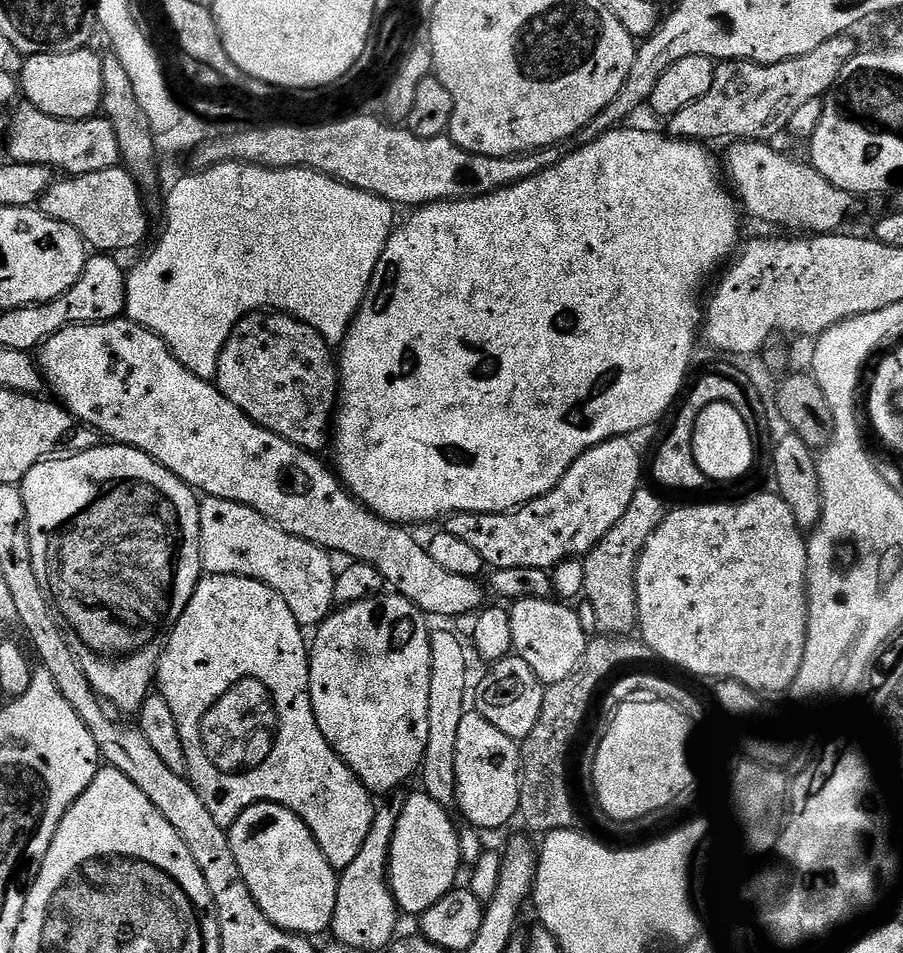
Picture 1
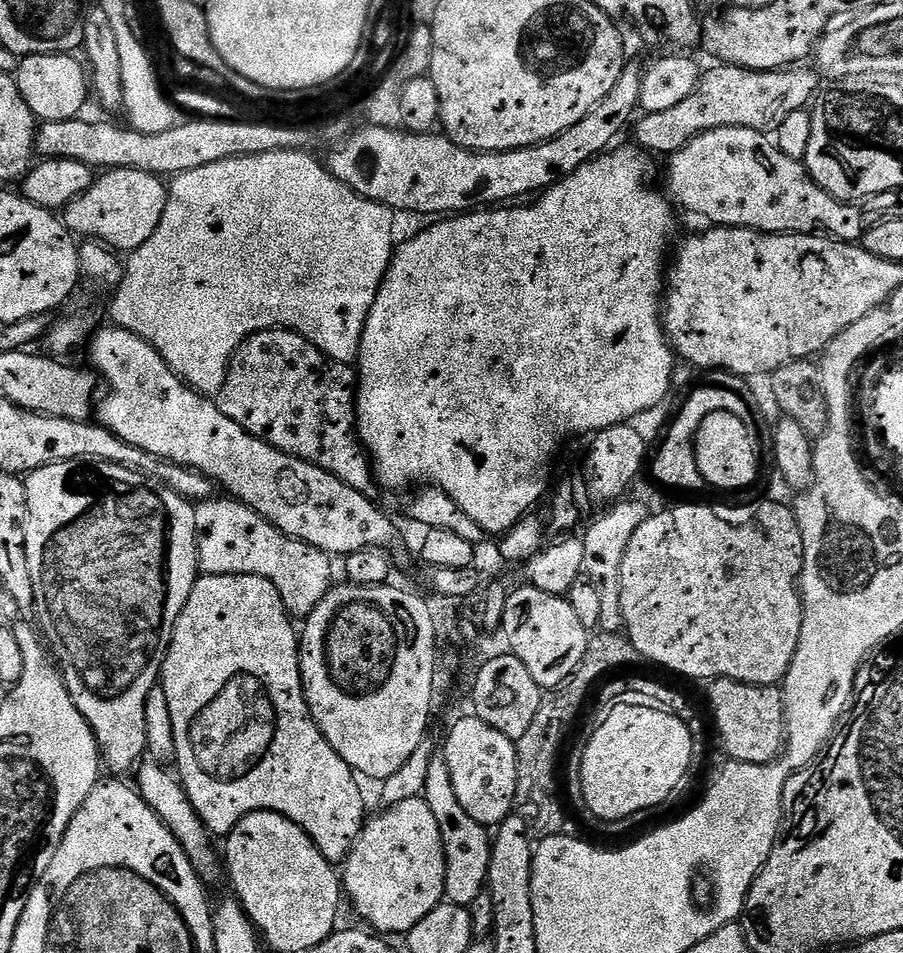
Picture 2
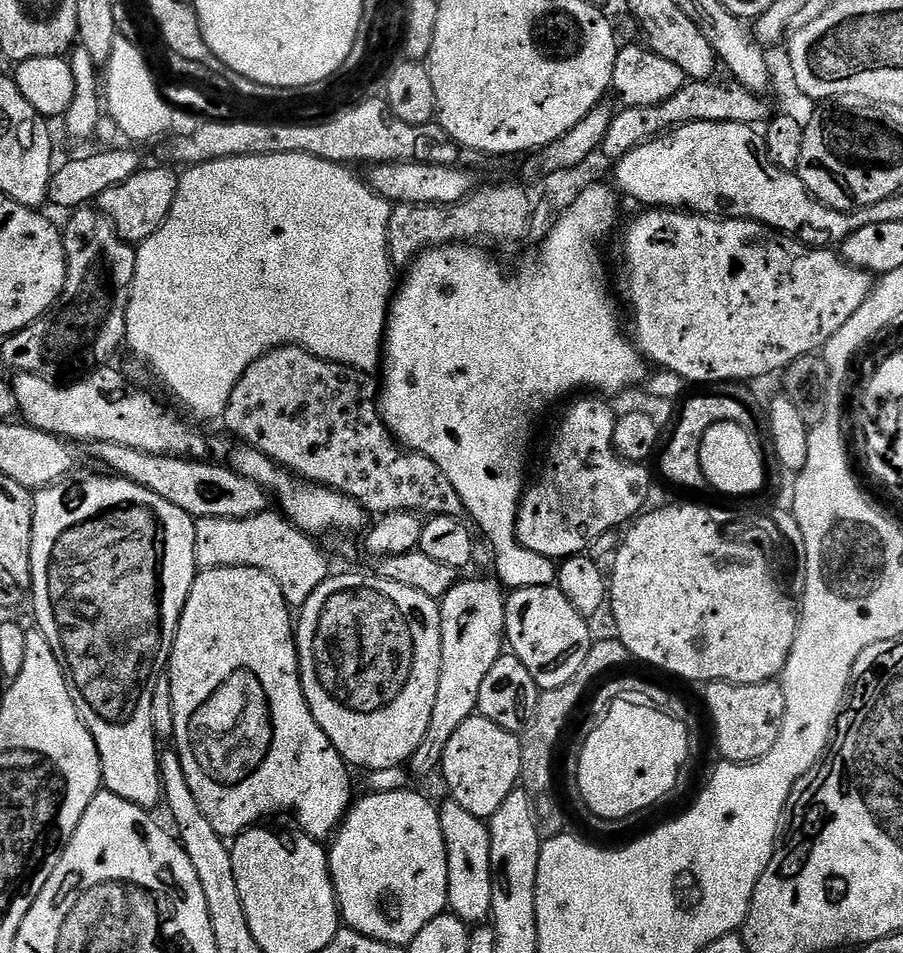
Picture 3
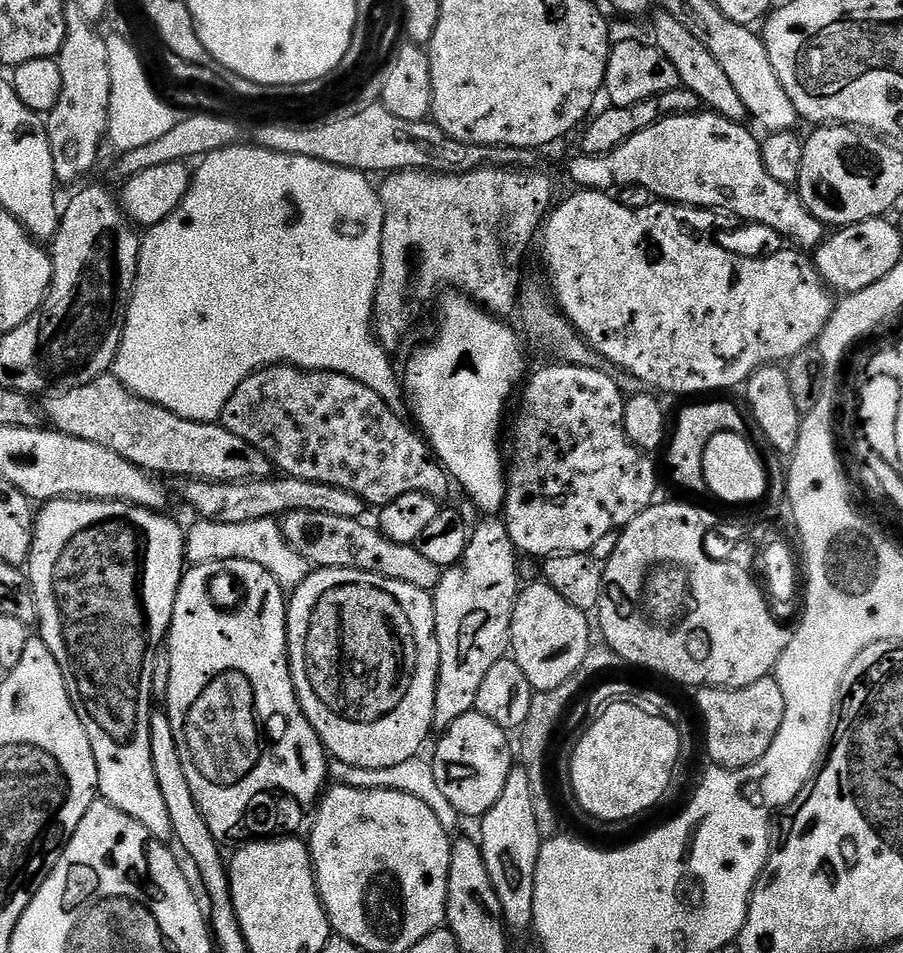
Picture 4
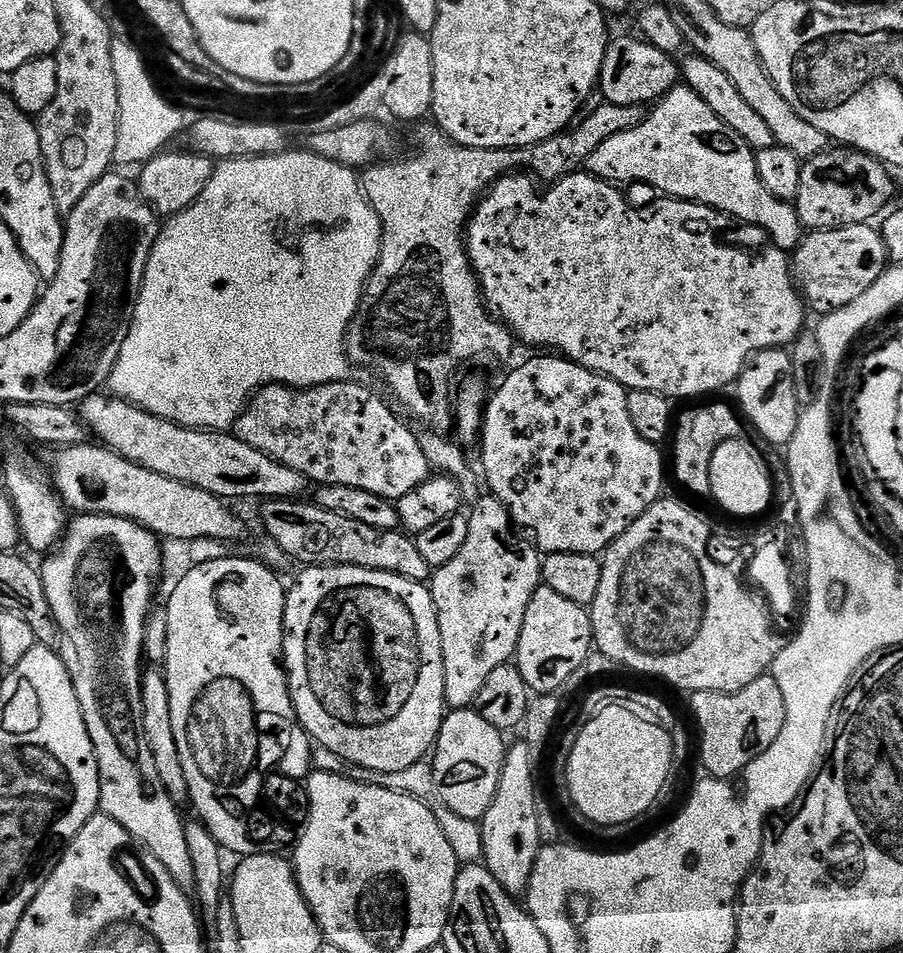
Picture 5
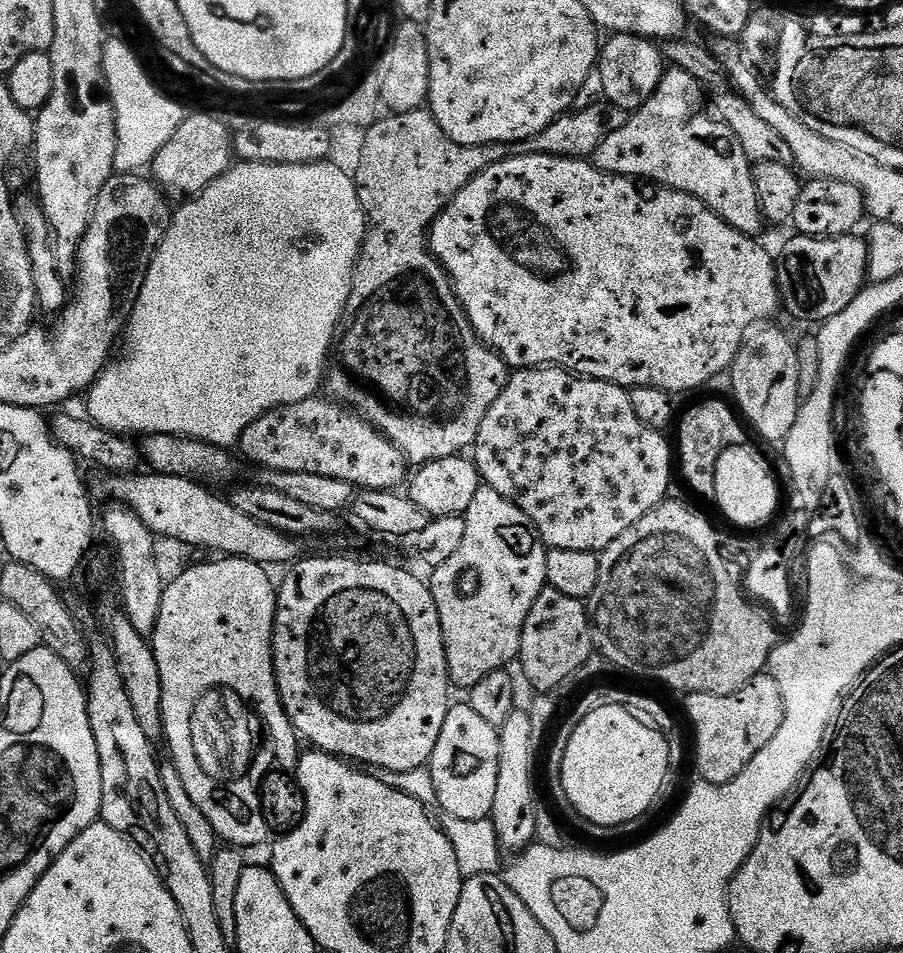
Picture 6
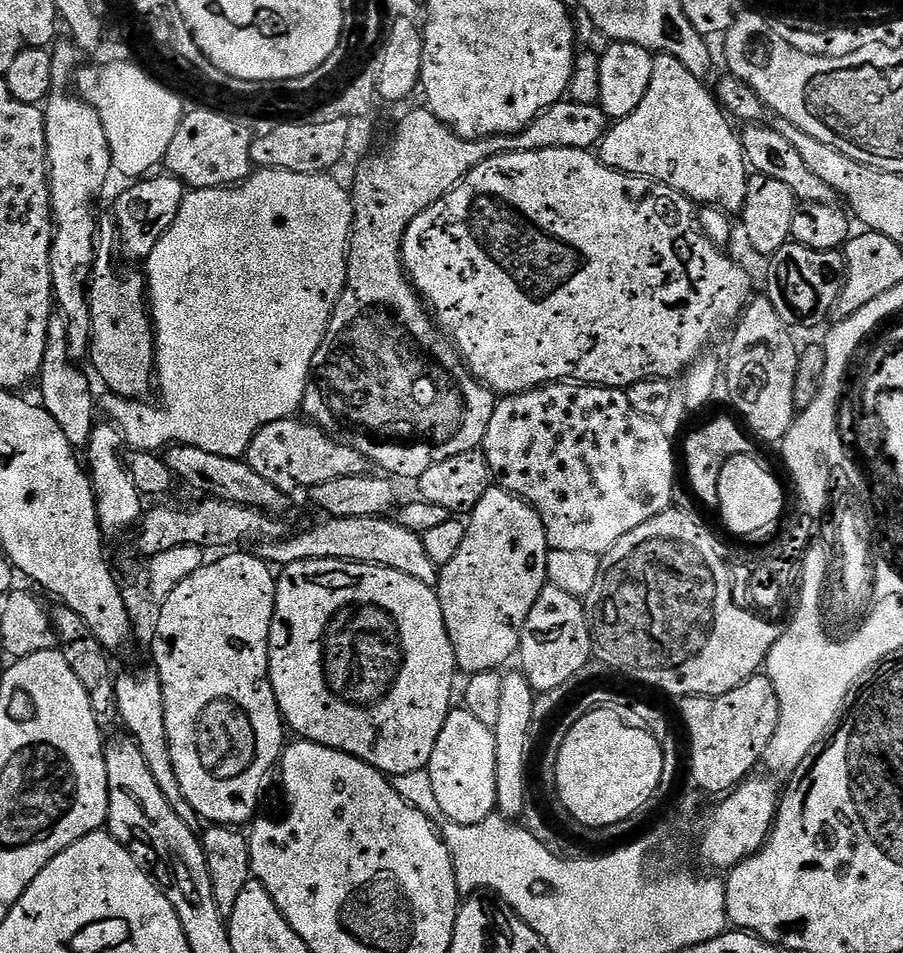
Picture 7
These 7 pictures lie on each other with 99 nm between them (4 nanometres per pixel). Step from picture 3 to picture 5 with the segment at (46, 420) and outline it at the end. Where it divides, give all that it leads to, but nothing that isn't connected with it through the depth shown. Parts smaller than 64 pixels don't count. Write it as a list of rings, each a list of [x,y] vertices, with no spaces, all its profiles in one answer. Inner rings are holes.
[[[111,394],[87,396],[78,405],[78,415],[103,447],[154,474],[166,474],[166,478],[186,482],[225,502],[243,496],[257,496],[260,502],[294,500],[303,497],[303,492],[310,488],[309,480],[298,470],[290,470],[290,466],[282,466],[282,462],[262,454],[262,450],[246,446],[235,434],[184,428]]]

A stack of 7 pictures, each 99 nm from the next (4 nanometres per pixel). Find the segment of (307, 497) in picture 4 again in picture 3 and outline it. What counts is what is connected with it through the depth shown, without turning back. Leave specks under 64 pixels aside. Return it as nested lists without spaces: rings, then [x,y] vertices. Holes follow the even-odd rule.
[[[95,442],[91,445],[92,456],[100,464],[105,464],[109,473],[121,476],[124,480],[134,482],[138,486],[146,486],[146,490],[154,490],[158,498],[166,498],[173,506],[178,506],[178,510],[186,510],[196,520],[206,518],[250,518],[263,512],[269,511],[270,496],[264,491],[258,482],[238,474],[231,466],[224,468],[220,464],[208,464],[207,459],[193,460],[183,456],[158,456],[156,454],[146,454],[142,450],[134,450],[130,446],[122,446],[116,442]]]

